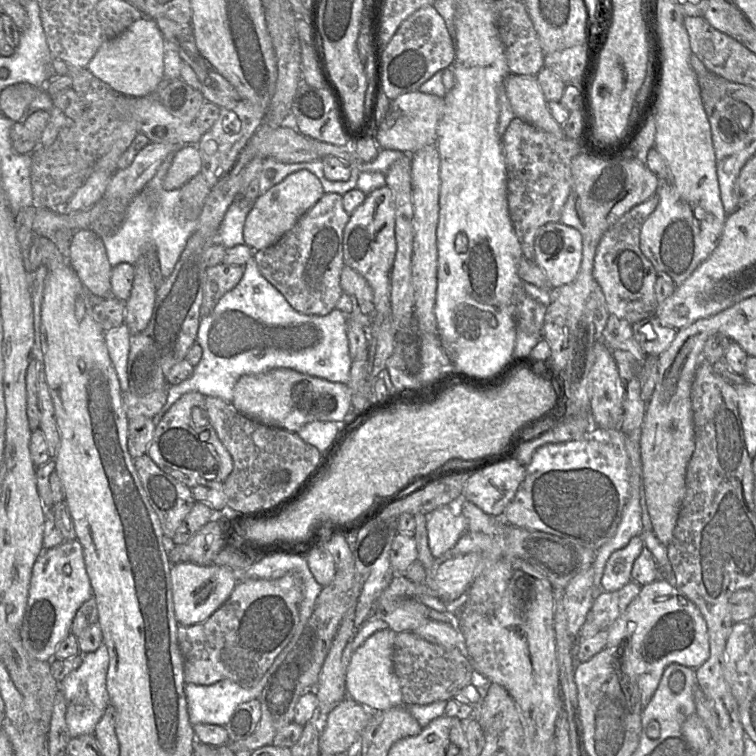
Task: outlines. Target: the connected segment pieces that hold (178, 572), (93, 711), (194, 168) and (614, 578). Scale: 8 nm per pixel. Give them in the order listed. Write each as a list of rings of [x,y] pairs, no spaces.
[[[180,562],[171,565],[174,612],[178,624],[194,625],[205,622],[230,597],[238,583],[238,575],[229,567],[217,564],[198,565]]]
[[[102,643],[96,651],[83,654],[81,665],[59,683],[59,690],[63,693],[67,703],[66,723],[71,738],[94,734],[97,723],[110,705],[106,687],[108,666],[108,649]]]
[[[197,144],[179,147],[171,159],[170,167],[165,175],[165,190],[180,189],[187,181],[201,171],[201,157]]]
[[[636,535],[630,539],[625,547],[611,554],[601,578],[601,590],[616,591],[630,582],[633,563],[644,546],[642,536]]]

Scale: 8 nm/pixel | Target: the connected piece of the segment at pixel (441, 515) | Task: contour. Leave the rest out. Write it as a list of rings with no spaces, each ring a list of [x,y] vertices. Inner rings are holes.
[[[448,505],[426,515],[428,546],[434,558],[445,554],[468,531],[466,519],[453,513]]]

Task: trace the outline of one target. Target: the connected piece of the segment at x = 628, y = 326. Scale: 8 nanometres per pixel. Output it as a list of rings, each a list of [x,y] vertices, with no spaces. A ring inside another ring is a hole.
[[[610,314],[603,332],[603,340],[609,350],[627,350],[639,362],[645,363],[647,354],[635,339],[632,324],[627,320]]]

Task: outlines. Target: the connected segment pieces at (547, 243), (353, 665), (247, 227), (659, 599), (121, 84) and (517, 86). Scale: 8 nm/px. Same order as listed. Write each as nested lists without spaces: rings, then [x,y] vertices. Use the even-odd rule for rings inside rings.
[[[561,221],[541,226],[534,242],[535,263],[546,274],[552,288],[572,283],[581,266],[581,232]]]
[[[384,629],[372,634],[352,655],[346,673],[348,697],[373,712],[403,705],[400,681],[393,667],[392,653],[396,632]]]
[[[306,169],[286,176],[280,183],[260,195],[249,212],[243,230],[244,244],[254,251],[275,244],[323,196],[320,180]]]
[[[661,577],[643,585],[639,595],[607,631],[606,646],[617,646],[619,648],[617,655],[621,657],[621,670],[638,688],[643,710],[651,700],[667,666],[680,664],[696,670],[709,656],[709,644],[708,640],[706,640],[706,637],[708,637],[707,626],[699,609],[676,586],[671,585]]]
[[[143,16],[133,22],[124,32],[103,43],[87,68],[94,76],[108,84],[119,94],[132,97],[147,96],[158,88],[164,78],[163,59],[166,49],[167,42],[154,19]]]
[[[509,74],[504,86],[516,117],[558,138],[566,137],[562,126],[550,113],[535,75]]]

